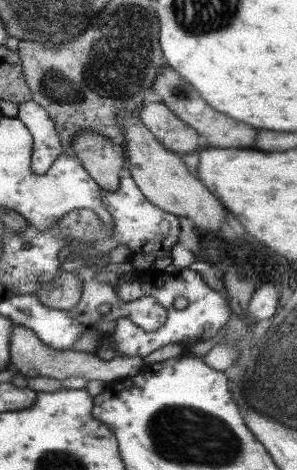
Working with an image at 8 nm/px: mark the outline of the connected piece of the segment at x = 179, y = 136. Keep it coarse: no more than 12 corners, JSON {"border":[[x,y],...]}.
{"border":[[161,102],[137,114],[155,140],[171,153],[190,153],[197,131]]}

